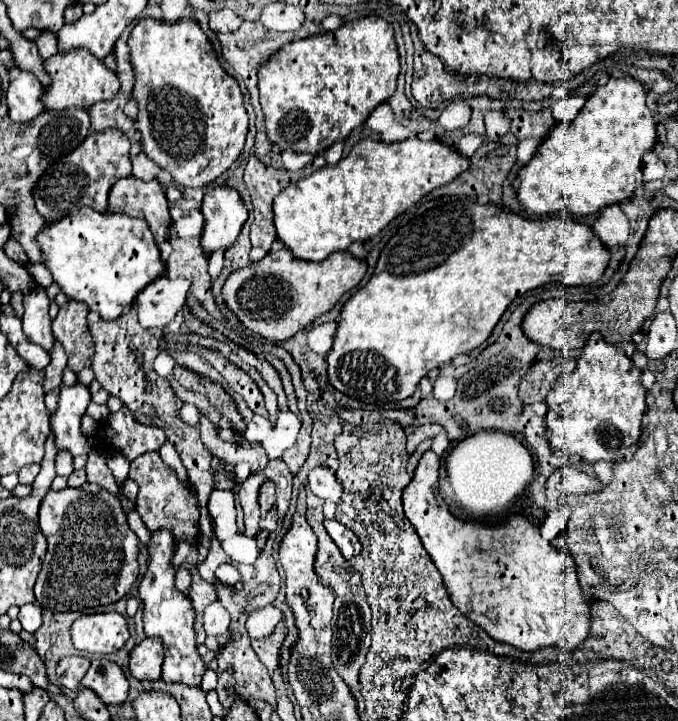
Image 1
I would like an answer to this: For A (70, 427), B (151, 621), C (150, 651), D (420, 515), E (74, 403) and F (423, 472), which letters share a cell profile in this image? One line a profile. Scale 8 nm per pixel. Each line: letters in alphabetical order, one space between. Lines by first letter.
A E
B
C
D F

